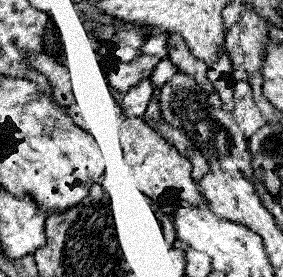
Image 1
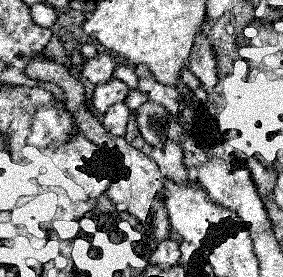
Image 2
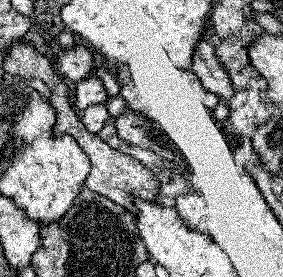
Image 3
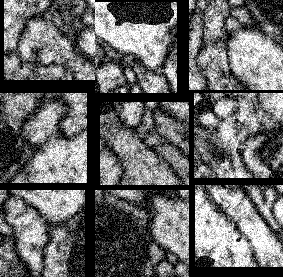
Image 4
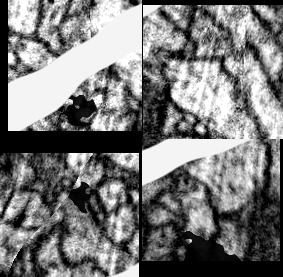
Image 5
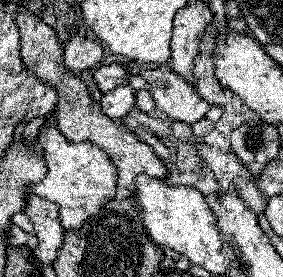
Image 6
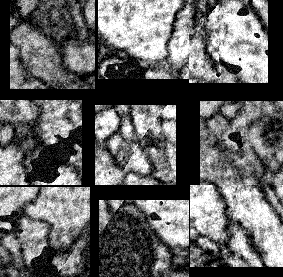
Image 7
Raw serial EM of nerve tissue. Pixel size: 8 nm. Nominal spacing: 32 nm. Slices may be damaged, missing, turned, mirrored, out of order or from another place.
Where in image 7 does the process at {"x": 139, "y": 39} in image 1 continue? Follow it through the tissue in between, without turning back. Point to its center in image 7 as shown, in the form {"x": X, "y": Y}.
{"x": 81, "y": 58}

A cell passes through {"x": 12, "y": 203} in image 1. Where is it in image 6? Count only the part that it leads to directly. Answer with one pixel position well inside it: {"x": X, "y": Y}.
{"x": 44, "y": 215}

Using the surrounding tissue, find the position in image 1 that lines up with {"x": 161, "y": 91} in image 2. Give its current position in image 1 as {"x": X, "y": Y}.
{"x": 192, "y": 66}

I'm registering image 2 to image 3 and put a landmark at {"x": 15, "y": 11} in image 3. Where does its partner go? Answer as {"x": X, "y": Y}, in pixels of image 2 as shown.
{"x": 34, "y": 22}

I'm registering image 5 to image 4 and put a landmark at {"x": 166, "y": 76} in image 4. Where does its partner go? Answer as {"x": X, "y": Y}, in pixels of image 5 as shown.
{"x": 43, "y": 41}

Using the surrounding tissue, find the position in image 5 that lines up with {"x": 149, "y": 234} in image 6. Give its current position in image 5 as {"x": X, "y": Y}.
{"x": 168, "y": 98}

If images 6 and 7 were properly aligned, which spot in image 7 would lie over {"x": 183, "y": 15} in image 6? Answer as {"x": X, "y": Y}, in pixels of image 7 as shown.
{"x": 182, "y": 18}

